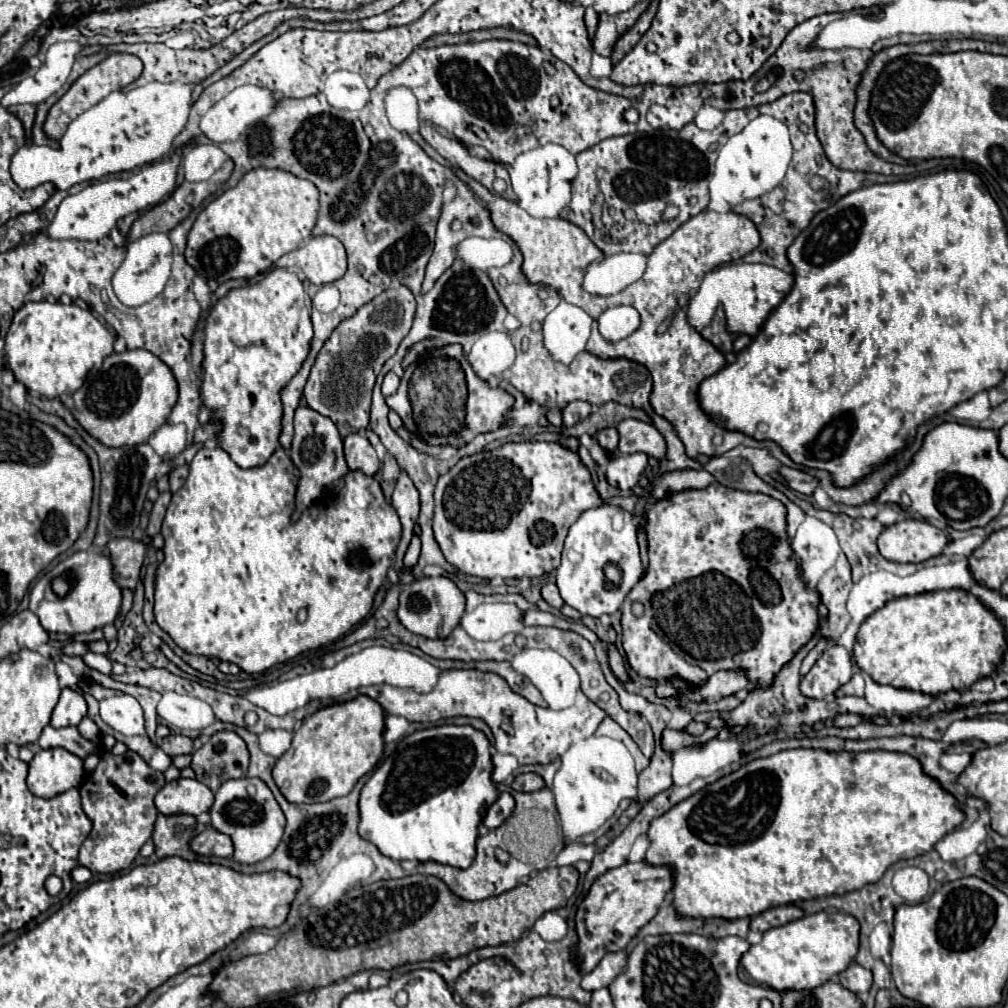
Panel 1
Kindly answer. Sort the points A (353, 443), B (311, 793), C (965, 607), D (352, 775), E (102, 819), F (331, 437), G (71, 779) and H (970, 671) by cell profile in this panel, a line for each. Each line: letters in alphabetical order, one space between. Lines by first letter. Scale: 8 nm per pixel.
A
B D
C H
E
F
G

